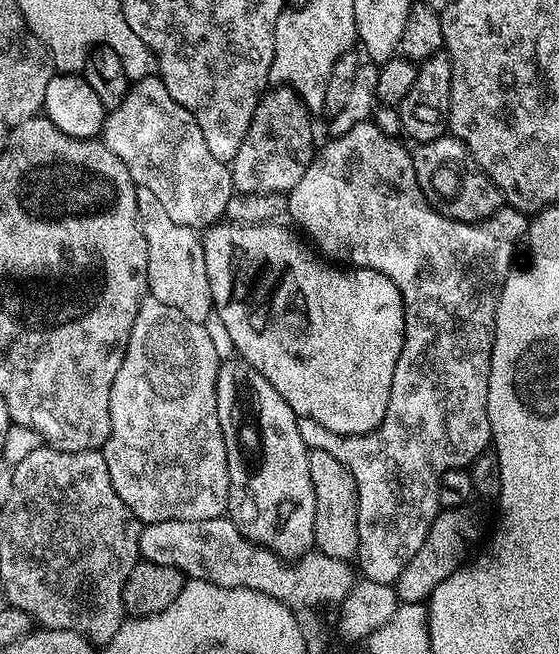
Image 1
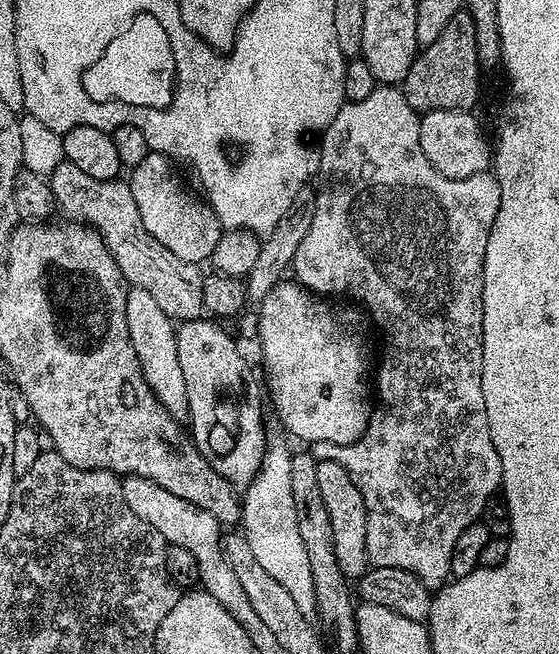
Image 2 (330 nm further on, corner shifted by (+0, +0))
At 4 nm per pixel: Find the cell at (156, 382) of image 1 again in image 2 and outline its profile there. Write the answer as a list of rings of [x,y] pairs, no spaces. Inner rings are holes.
[[[132,286],[129,287],[126,298],[126,326],[130,330],[130,342],[134,346],[142,374],[158,400],[172,416],[187,417],[186,378],[182,375],[182,366],[178,362],[177,325],[172,317],[166,314],[166,310],[162,310],[162,306],[158,306],[158,302],[154,302],[147,290]]]

